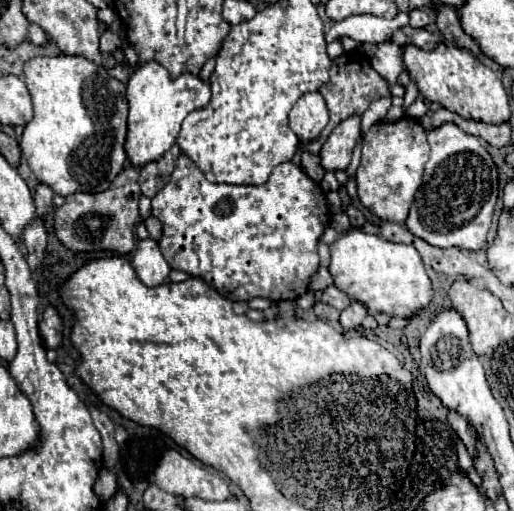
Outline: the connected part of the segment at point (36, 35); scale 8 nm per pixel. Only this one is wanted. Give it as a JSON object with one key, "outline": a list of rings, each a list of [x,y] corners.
{"outline":[[[29,23],[29,43],[33,43],[33,45],[47,45],[49,37],[39,25]]]}

